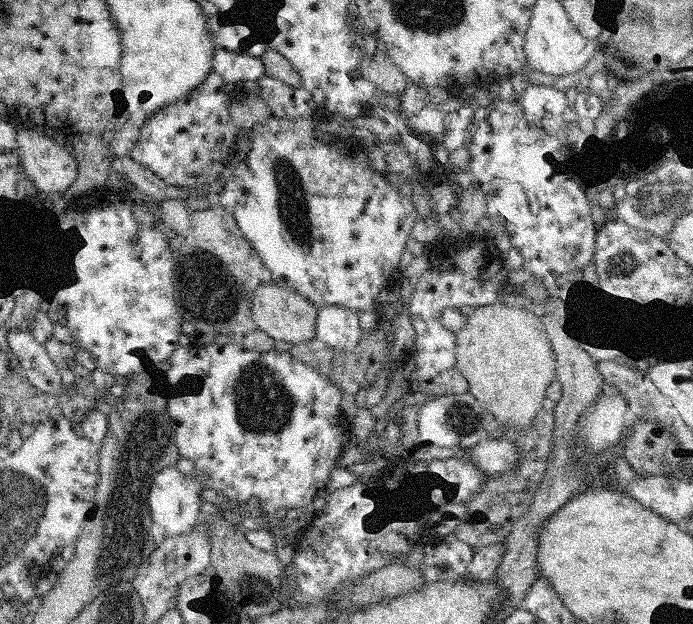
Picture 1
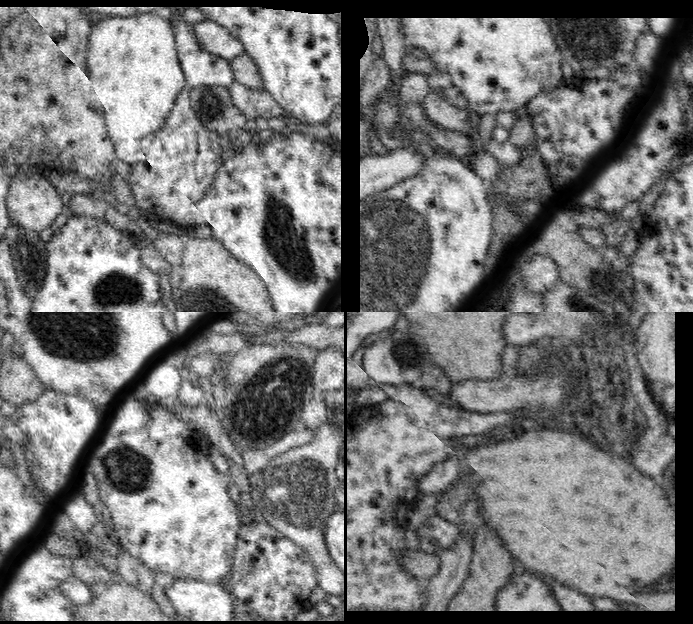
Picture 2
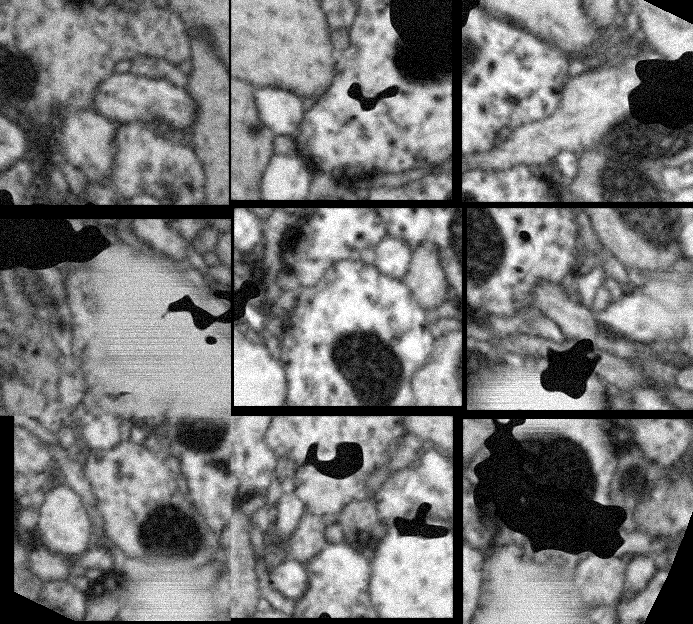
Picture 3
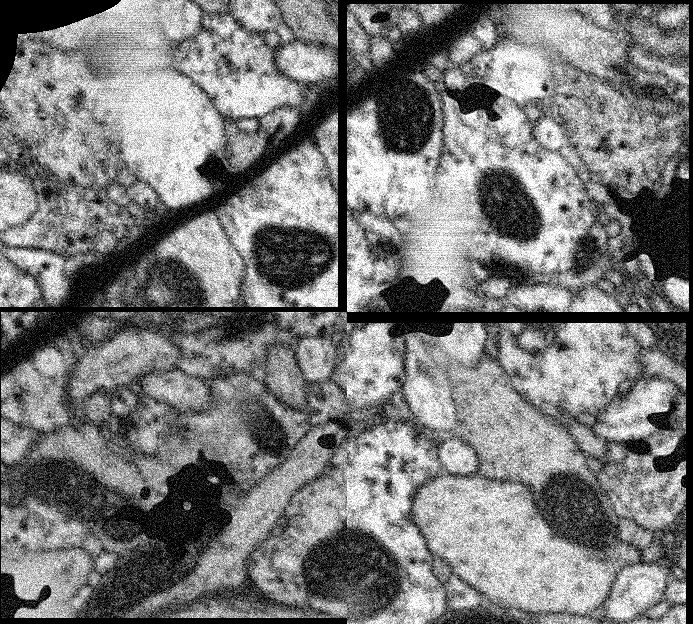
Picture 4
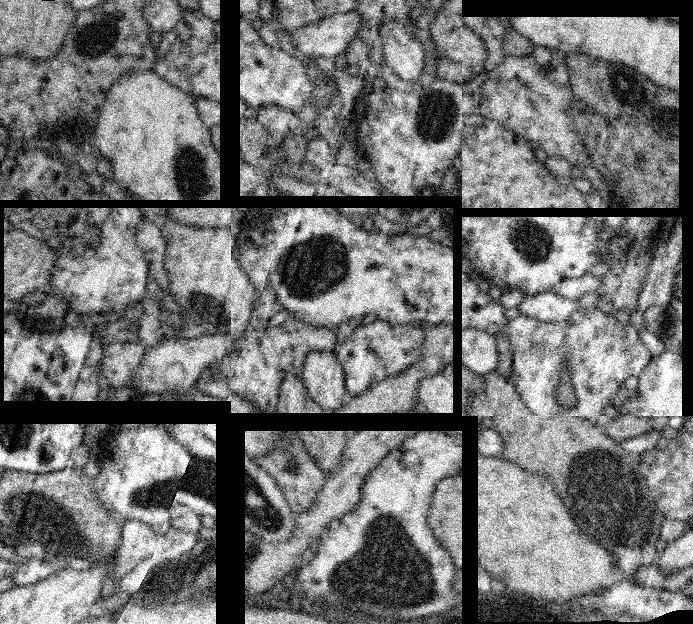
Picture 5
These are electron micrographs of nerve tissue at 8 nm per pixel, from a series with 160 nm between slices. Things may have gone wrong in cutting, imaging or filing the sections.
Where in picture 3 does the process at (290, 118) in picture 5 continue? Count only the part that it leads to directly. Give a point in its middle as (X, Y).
(308, 536)

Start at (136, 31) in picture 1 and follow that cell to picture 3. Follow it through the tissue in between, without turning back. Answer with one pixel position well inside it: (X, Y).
(418, 583)

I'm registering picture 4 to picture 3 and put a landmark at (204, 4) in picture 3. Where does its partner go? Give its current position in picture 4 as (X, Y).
(593, 530)

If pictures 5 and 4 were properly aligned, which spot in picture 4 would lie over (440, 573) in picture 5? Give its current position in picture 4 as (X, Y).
(408, 573)

